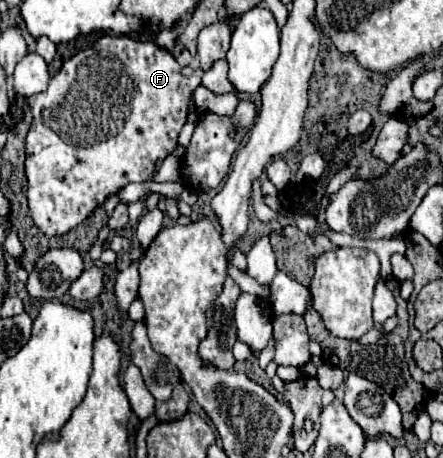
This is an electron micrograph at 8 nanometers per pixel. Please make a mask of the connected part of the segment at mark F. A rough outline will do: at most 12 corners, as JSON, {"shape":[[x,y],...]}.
{"shape":[[104,35],[32,103],[26,197],[60,237],[176,147],[204,71]]}

